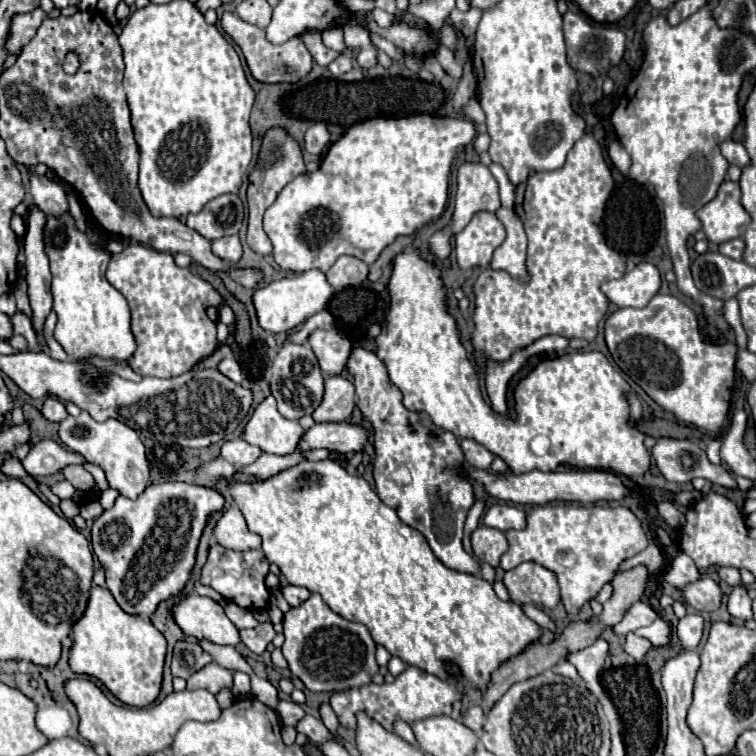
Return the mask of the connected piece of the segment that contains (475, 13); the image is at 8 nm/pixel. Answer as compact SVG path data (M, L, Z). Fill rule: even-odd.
M454 8L450 13L450 22L464 38L470 38L476 32L480 16L482 16L480 8L470 8L468 12L460 12L460 10Z

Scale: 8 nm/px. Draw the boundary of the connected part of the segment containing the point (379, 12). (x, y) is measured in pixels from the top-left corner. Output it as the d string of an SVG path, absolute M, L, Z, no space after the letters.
M379 8L373 9L371 11L371 14L380 27L391 26L396 21L394 16L388 14L386 11Z

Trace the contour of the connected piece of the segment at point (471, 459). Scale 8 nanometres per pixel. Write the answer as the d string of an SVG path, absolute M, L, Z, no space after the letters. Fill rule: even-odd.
M466 438L466 440L460 442L460 446L462 446L464 458L466 458L468 464L472 464L472 466L476 466L476 468L486 468L486 470L490 468L490 464L492 464L492 460L494 460L494 454L492 454L490 450L486 450L482 444Z

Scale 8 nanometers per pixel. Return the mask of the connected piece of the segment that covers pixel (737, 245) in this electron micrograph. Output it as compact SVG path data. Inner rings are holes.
M738 238L738 240L730 240L726 244L720 246L720 254L728 256L728 258L734 258L734 260L742 260L742 254L744 254L744 240Z

